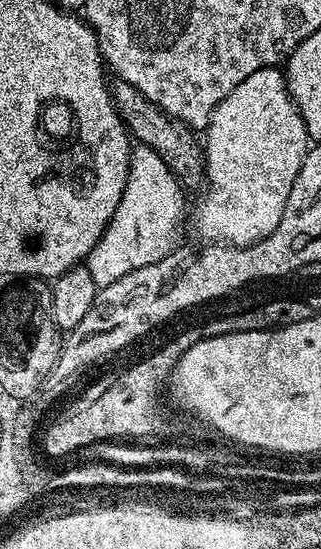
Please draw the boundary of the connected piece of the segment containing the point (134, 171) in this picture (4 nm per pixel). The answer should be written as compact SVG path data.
M135 147L130 154L128 182L124 186L120 206L116 206L110 225L84 261L85 268L92 274L92 282L96 282L99 288L108 286L116 282L116 278L124 278L124 274L140 270L140 266L160 262L160 258L179 247L184 236L182 218L188 214L185 194L179 179L156 150Z

